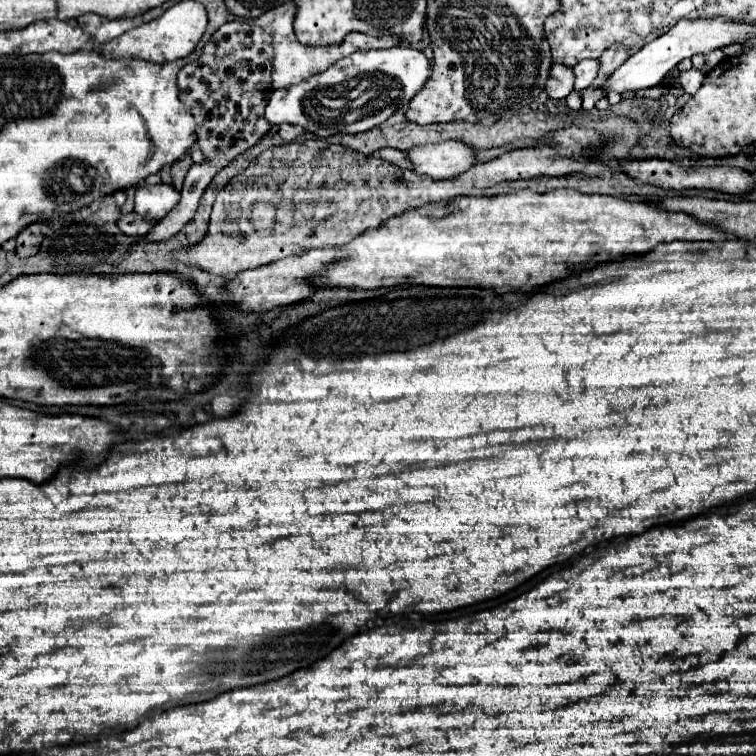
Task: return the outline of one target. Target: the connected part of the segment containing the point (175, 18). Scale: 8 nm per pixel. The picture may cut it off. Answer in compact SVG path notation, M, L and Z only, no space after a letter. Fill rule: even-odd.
M179 1L173 7L169 7L161 17L143 23L127 33L123 33L119 39L107 43L103 47L103 53L109 57L139 57L145 61L175 61L181 57L187 57L207 27L207 13L205 7L199 1Z

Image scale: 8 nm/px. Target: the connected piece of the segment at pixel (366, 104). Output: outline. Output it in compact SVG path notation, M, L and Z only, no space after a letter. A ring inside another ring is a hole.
M393 47L379 51L355 51L303 83L273 91L265 119L271 125L301 125L317 137L337 133L361 133L387 121L397 109L405 107L431 79L431 61L415 47Z

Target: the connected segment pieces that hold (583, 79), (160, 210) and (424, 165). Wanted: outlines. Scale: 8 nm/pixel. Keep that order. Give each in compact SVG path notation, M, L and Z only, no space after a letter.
M583 59L573 67L573 71L575 71L575 89L587 89L599 73L599 61Z
M165 183L143 185L135 193L135 213L145 219L161 219L179 203L179 193Z
M443 141L435 145L415 145L407 153L411 169L435 181L465 173L475 163L475 151L461 141Z

